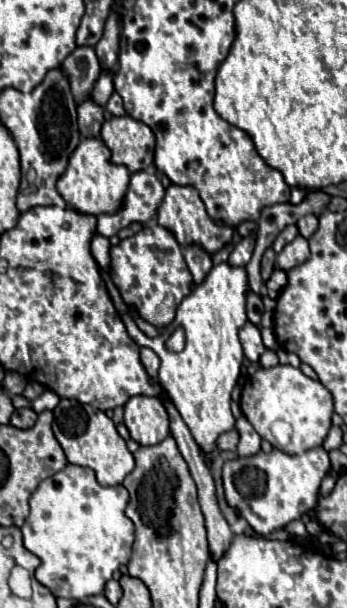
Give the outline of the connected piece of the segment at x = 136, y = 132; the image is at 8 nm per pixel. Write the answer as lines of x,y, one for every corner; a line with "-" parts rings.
130,116
106,120
102,126
102,140
112,152
112,164
122,164
130,172
146,170
154,162
152,130

